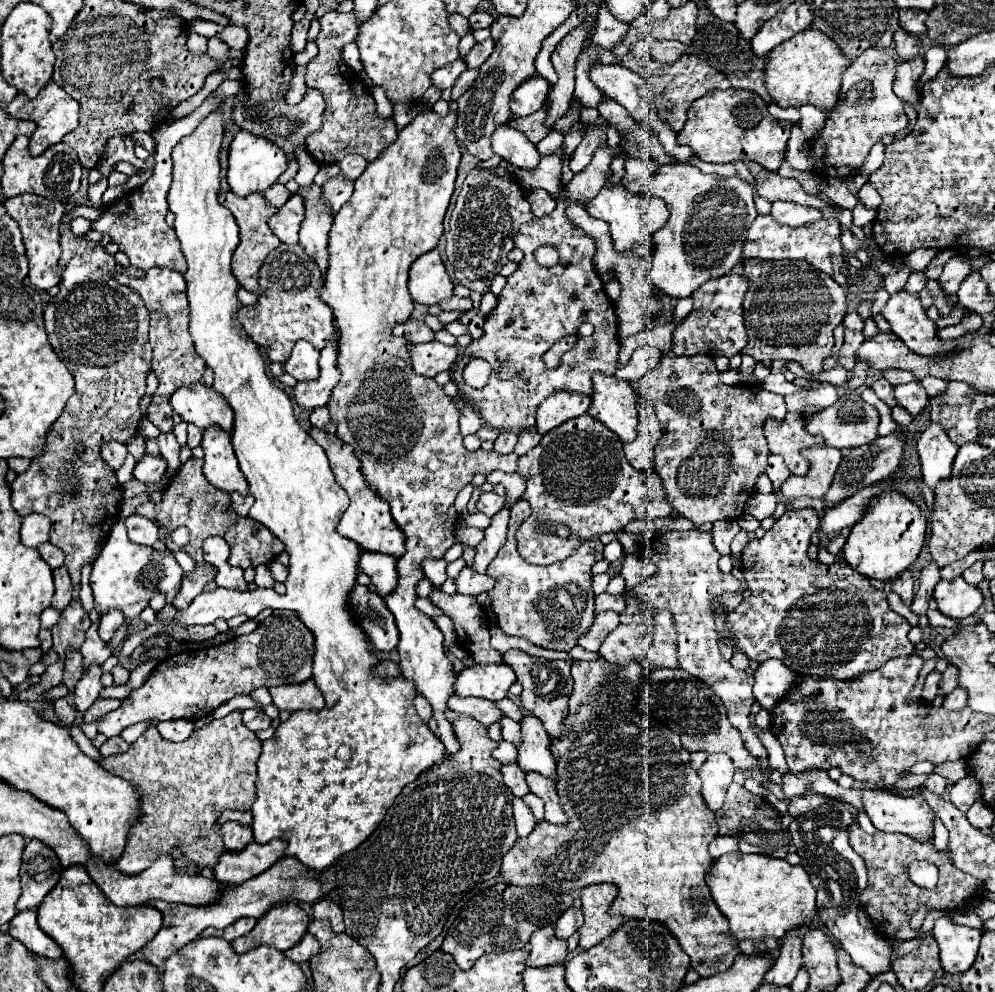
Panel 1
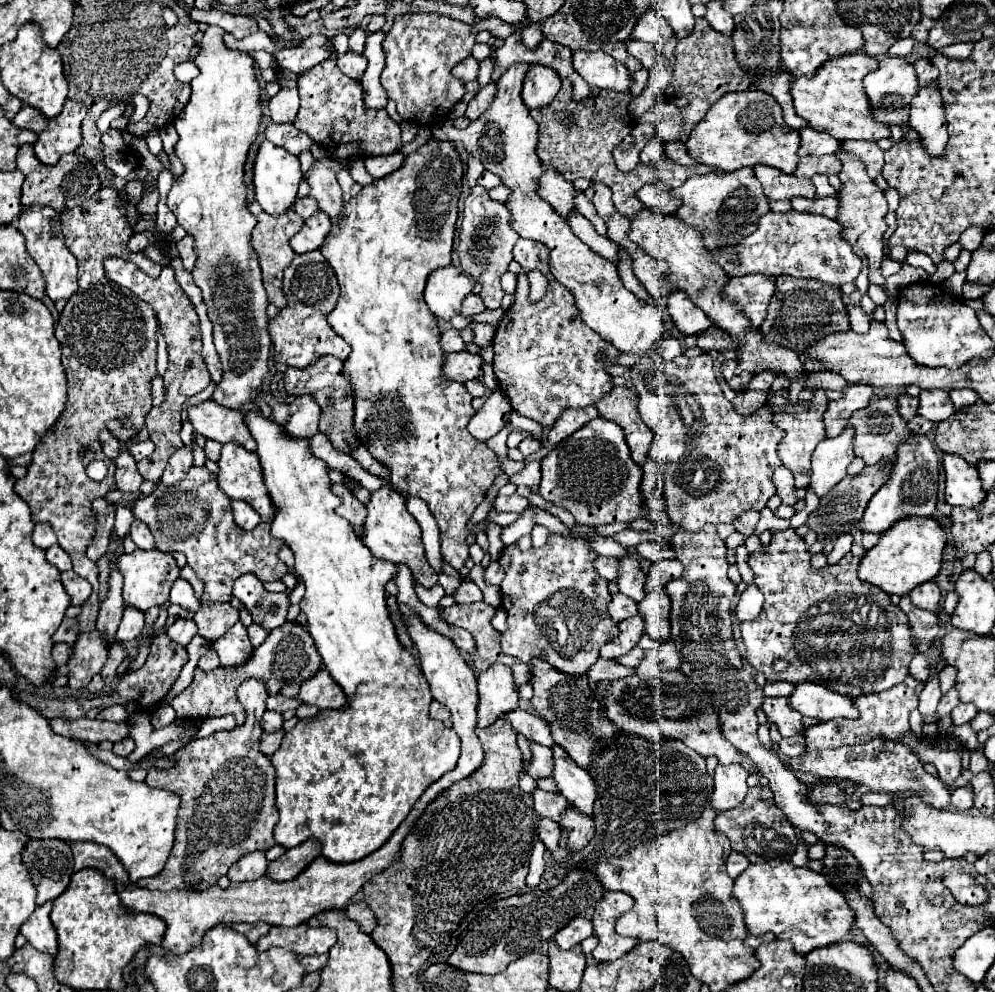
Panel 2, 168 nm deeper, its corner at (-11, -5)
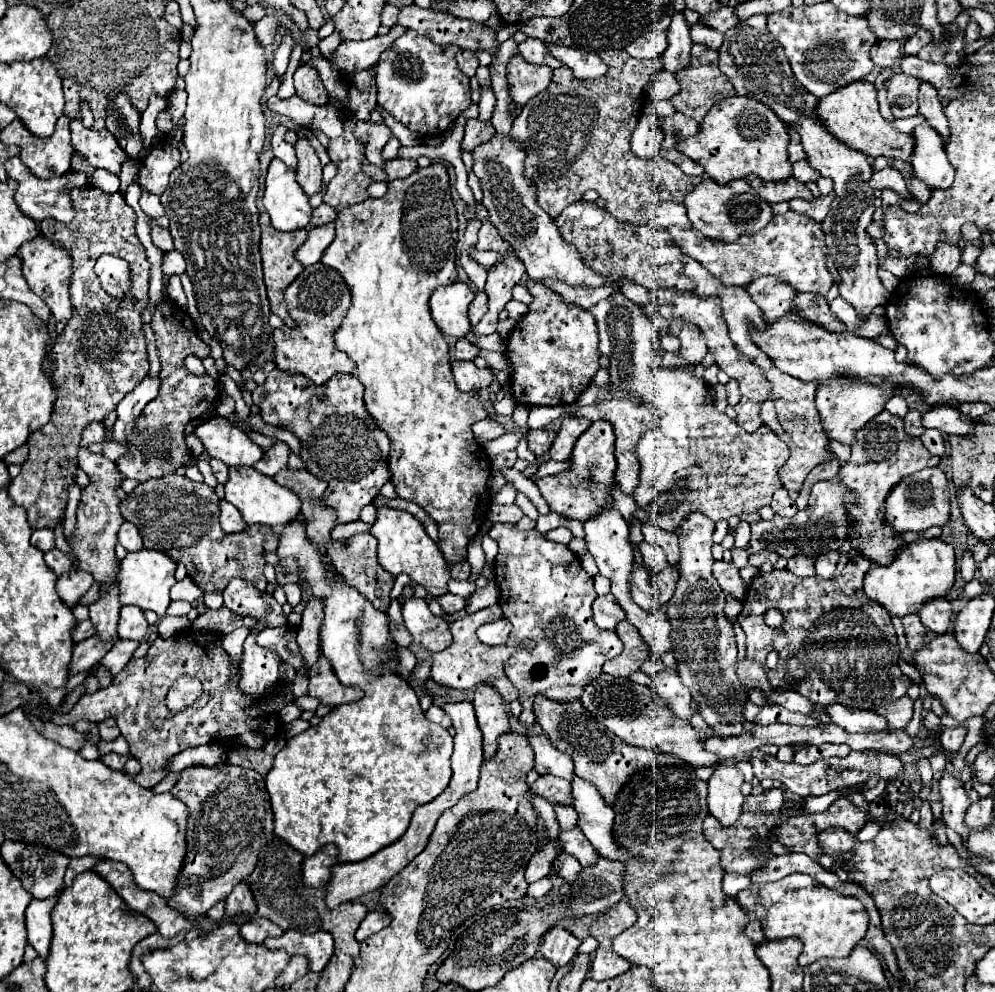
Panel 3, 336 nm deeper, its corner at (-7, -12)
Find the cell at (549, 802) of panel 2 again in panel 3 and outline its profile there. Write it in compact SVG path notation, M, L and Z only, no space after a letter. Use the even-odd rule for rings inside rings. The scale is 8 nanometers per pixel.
M574 828L570 832L560 832L560 840L564 850L572 854L584 868L594 866L598 862L596 850L592 848L592 844L588 844L588 838L580 832L580 828Z

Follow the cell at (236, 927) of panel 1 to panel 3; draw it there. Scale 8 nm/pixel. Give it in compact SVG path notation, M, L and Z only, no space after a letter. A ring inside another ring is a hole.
M256 916L256 918L250 918L246 924L242 924L240 934L246 942L262 944L270 936L282 936L284 930L280 926L276 926L272 920L264 920L264 918Z

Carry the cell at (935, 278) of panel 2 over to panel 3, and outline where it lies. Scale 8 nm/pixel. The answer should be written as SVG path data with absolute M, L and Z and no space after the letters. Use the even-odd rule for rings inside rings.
M938 242L934 254L928 260L930 260L930 268L936 274L950 276L960 266L960 262L962 262L962 250L958 246L954 246L954 244Z

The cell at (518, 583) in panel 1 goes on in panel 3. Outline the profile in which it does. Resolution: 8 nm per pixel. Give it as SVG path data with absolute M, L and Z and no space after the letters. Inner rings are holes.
M494 524L488 532L496 542L498 542L498 556L494 560L494 574L496 582L502 590L500 594L500 606L504 616L512 622L512 632L508 638L506 646L516 648L518 642L532 638L538 642L534 650L514 650L514 654L504 662L504 672L510 678L510 682L520 690L520 704L522 704L522 714L520 714L520 724L522 726L532 726L536 724L536 716L532 710L532 702L538 694L554 700L554 702L572 702L578 700L582 690L602 674L604 662L616 658L622 652L622 642L616 636L616 632L600 630L596 628L592 620L592 602L596 600L596 590L594 590L594 580L592 576L586 574L586 570L580 566L580 558L570 552L568 546L546 540L538 530L522 532L516 530L512 524Z

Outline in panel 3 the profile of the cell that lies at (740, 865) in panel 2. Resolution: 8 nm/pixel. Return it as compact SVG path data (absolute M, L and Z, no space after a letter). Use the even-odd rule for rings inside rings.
M724 874L722 890L724 890L726 896L736 898L736 894L746 890L750 884L752 884L752 880L748 880L748 876L742 876L742 874Z

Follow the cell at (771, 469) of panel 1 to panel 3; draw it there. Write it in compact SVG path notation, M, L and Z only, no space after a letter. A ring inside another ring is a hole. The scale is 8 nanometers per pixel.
M780 488L776 494L774 494L774 500L772 500L772 510L778 514L778 516L794 516L798 512L794 500L788 496L788 492L784 488Z

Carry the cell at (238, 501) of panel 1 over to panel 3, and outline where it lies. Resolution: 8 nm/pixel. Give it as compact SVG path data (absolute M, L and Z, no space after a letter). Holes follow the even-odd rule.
M220 500L220 526L226 534L242 532L246 528L240 512L232 504L228 504L226 500Z

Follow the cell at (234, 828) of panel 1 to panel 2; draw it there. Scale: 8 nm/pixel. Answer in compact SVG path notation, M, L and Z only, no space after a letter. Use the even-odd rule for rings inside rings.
M252 851L246 853L244 857L240 857L228 871L228 877L232 883L240 883L240 881L254 881L260 879L266 873L268 861L264 851Z

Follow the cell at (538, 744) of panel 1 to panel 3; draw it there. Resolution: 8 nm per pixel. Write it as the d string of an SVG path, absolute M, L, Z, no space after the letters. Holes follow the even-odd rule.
M574 776L572 794L574 794L574 810L580 816L580 830L590 840L594 850L608 860L616 862L632 860L632 854L620 848L618 842L614 840L612 834L614 812L610 806L604 804L600 792L592 784Z

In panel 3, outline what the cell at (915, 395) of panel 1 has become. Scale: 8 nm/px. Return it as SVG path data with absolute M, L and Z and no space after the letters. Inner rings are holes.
M934 406L928 412L922 414L924 428L936 428L942 434L956 434L956 436L968 436L974 430L974 420L970 424L962 418L962 414L956 408L950 406Z

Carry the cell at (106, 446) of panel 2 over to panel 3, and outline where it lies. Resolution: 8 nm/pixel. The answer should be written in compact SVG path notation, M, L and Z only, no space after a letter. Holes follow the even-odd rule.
M92 422L82 430L82 440L80 446L90 446L92 442L102 442L104 440L104 424L102 422Z

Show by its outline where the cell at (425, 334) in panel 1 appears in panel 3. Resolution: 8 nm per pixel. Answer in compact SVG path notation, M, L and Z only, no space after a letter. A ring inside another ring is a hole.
M464 338L464 340L458 340L458 344L454 348L454 358L456 360L474 360L478 356L478 352L480 352L480 348Z

